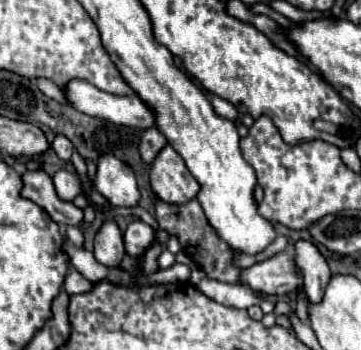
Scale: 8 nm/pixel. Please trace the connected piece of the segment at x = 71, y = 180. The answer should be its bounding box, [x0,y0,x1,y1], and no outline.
[53,170,83,202]

